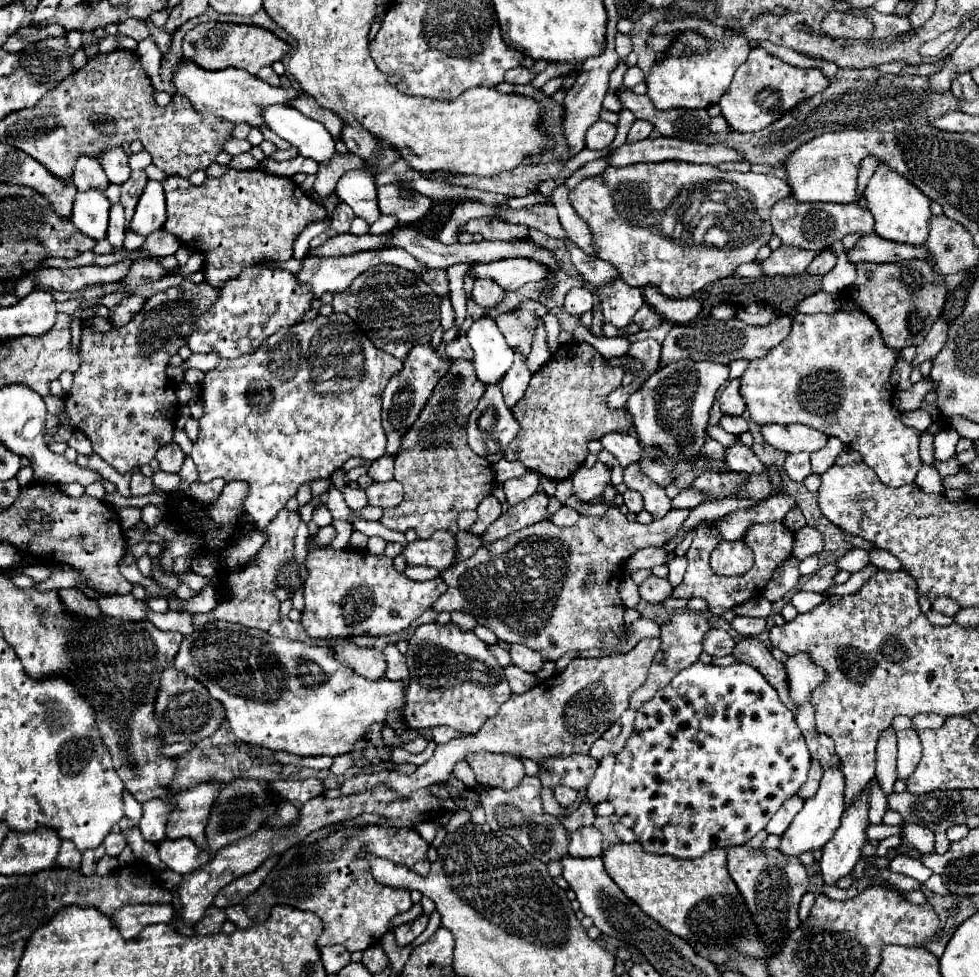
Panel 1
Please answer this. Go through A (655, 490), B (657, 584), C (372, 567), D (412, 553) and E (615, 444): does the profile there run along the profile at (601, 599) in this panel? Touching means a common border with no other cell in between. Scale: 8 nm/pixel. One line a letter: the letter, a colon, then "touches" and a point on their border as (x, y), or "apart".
A: touches (664, 516)
B: apart
C: touches (443, 593)
D: touches (449, 566)
E: apart

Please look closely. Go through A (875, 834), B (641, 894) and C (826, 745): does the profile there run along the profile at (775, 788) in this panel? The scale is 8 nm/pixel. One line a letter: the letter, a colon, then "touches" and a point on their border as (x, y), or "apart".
A: apart
B: touches (677, 856)
C: touches (806, 745)

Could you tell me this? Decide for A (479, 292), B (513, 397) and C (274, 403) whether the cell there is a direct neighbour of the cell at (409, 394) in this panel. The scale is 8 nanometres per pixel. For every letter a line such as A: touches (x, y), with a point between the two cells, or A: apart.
A: apart
B: apart
C: touches (382, 406)

